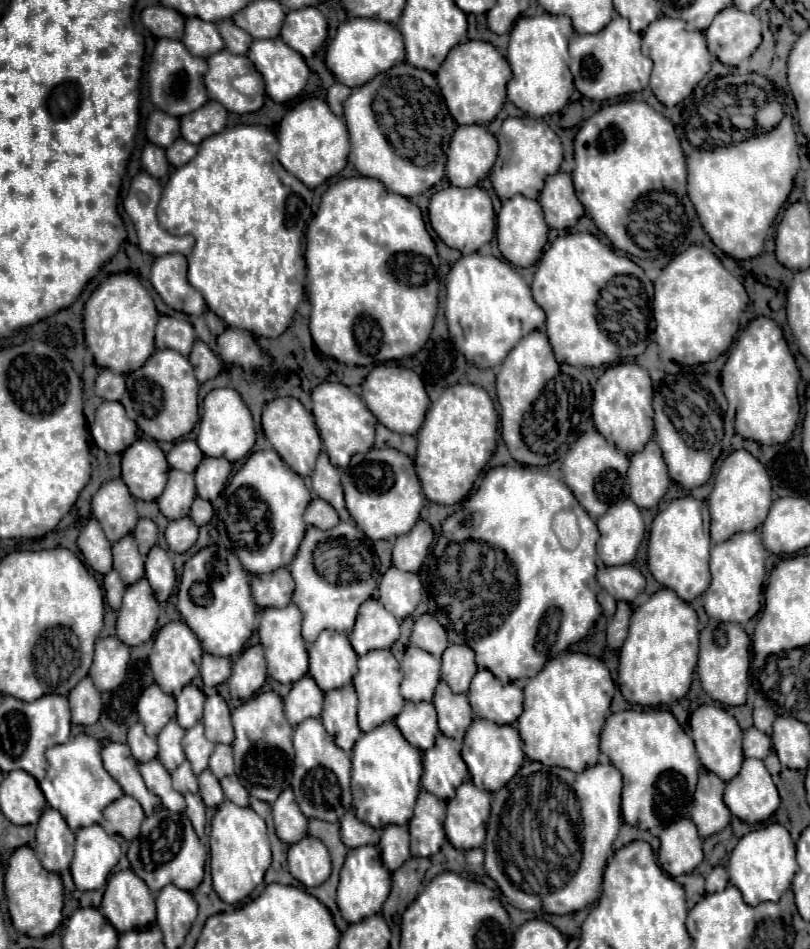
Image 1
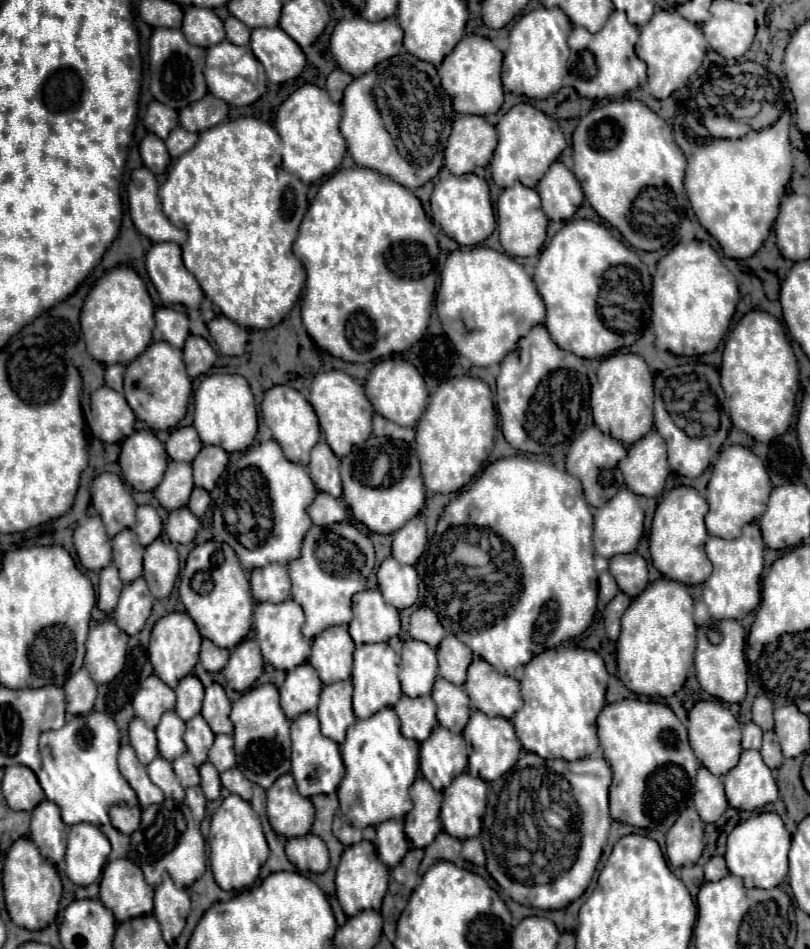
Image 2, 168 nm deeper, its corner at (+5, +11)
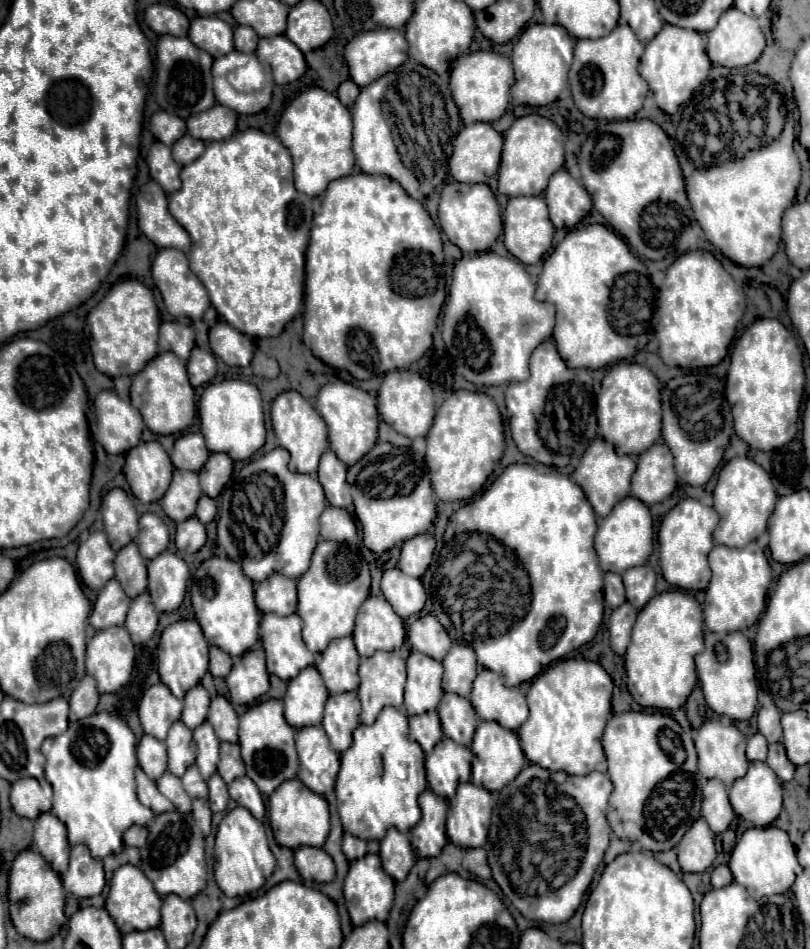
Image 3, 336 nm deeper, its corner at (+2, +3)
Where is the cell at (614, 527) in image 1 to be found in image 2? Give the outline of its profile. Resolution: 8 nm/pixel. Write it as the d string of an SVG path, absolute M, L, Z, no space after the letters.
M623 487L605 507L595 511L595 553L611 559L613 555L637 549L643 535L643 519L639 497Z

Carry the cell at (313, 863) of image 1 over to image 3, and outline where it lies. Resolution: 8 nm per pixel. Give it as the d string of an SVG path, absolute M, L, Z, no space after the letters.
M300 847L294 851L294 863L304 881L328 883L334 879L334 861L332 857L318 847Z

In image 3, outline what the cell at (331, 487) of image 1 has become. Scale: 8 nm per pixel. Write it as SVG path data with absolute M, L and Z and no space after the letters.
M328 449L320 459L318 479L324 487L324 493L330 505L352 511L352 497L350 497L350 485L346 481L346 471L348 467L340 463L340 459L336 459L334 451Z

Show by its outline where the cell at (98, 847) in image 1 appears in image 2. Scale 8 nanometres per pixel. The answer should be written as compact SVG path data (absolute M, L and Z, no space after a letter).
M77 823L69 829L65 873L75 885L91 885L99 881L101 871L111 853L109 839L97 825Z

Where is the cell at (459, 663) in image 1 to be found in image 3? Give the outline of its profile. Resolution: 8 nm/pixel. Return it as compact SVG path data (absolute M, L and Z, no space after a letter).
M452 645L452 651L446 655L442 665L444 665L444 679L442 679L444 691L470 697L472 681L478 673L476 655L474 655L472 647Z

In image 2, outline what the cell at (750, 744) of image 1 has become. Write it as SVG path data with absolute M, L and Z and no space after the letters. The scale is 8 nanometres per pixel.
M753 721L745 723L743 725L743 739L741 739L743 749L759 749L761 747L761 735L763 735L763 731Z

